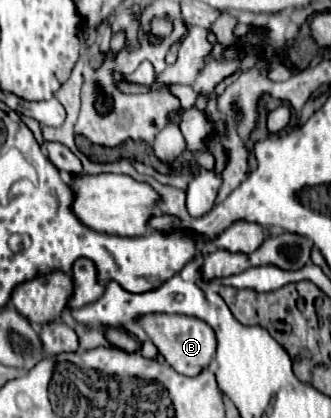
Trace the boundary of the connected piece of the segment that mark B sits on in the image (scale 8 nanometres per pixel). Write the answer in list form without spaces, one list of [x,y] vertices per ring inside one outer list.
[[[148,314],[140,316],[138,324],[148,332],[164,360],[184,376],[198,376],[210,364],[212,354],[216,352],[214,330],[204,320],[180,314]]]

